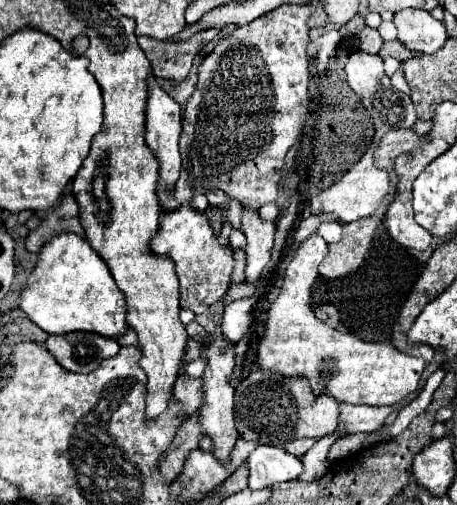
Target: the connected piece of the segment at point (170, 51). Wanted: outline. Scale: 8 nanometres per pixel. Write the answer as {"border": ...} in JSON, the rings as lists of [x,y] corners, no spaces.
{"border":[[[215,29],[199,31],[193,37],[189,37],[185,41],[177,41],[177,43],[173,43],[171,39],[169,41],[159,41],[159,39],[151,39],[147,35],[141,35],[139,37],[139,47],[145,51],[147,59],[151,61],[155,77],[183,81],[185,77],[173,77],[173,69],[177,73],[189,71],[191,63],[193,63],[193,57],[213,37],[215,37]]]}

